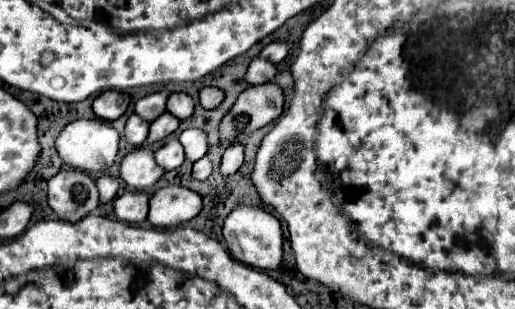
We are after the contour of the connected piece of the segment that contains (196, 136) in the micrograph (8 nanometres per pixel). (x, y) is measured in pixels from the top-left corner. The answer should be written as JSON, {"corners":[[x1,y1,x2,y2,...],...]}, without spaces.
{"corners":[[186,129,180,133,180,143,184,145,186,157,190,161,198,161,208,151,208,137,200,129]]}

